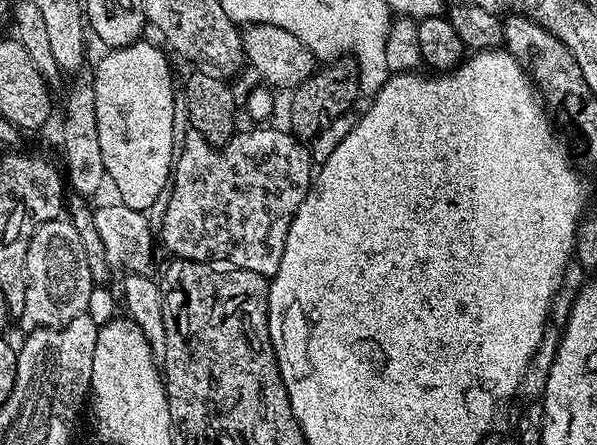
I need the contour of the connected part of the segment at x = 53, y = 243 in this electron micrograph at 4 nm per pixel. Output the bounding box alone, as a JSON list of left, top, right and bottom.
[18,218,94,333]

